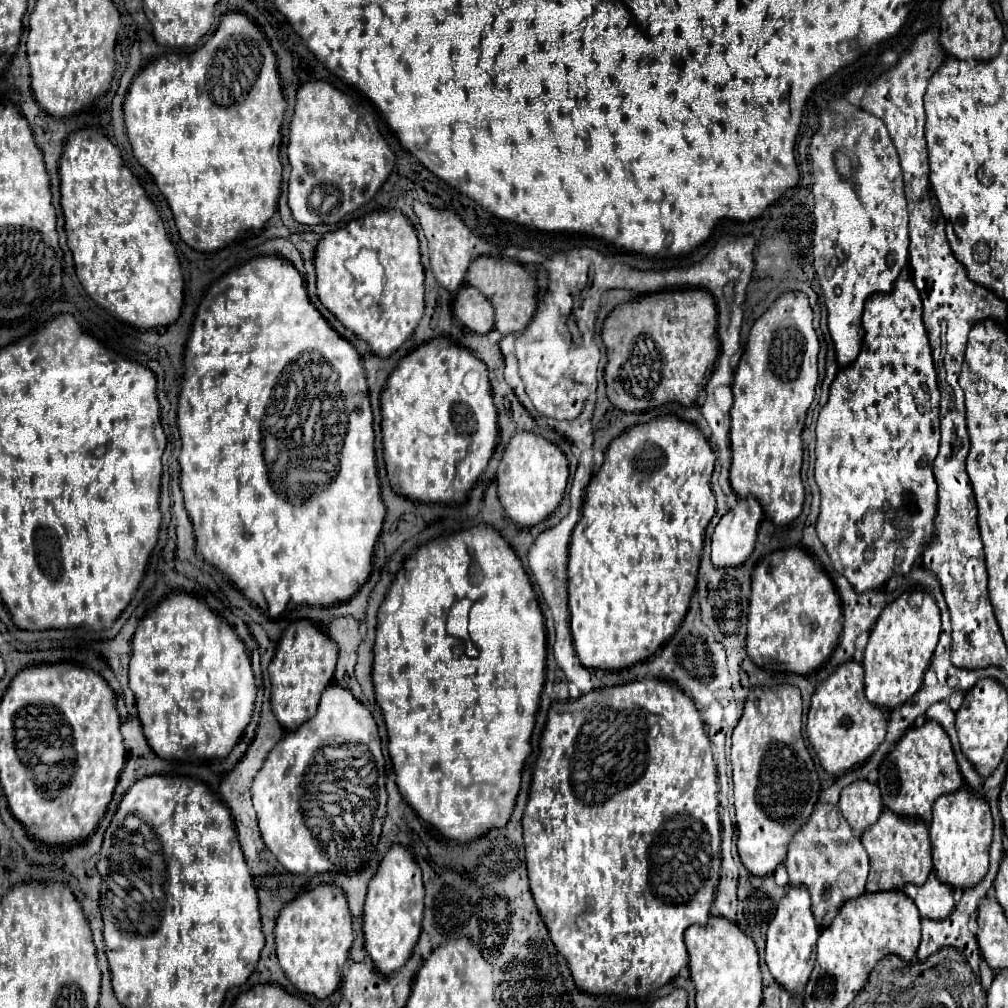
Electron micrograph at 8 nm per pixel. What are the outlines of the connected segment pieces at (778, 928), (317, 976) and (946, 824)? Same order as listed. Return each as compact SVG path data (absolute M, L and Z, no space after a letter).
M789 885L785 897L779 901L777 913L767 929L767 953L765 963L777 983L787 989L789 993L797 993L801 987L805 987L813 961L815 961L815 945L819 939L819 929L815 925L813 913L811 913L811 895L807 887L803 885Z
M321 883L299 893L291 903L285 903L275 923L275 945L281 969L299 991L315 995L317 999L327 999L337 989L353 939L347 895L335 883Z
M969 787L939 797L933 805L929 835L933 845L933 867L943 879L951 879L951 883L961 889L973 887L973 883L983 879L989 867L989 845L993 835L993 817L985 797L975 791L971 793Z

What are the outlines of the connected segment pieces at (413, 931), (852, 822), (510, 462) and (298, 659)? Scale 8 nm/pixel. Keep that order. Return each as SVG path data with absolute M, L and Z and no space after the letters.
M393 843L367 885L367 899L363 907L365 949L381 973L393 973L405 965L419 939L421 919L423 919L421 869L417 867L411 851L405 845Z
M857 779L855 783L847 785L841 791L837 807L843 813L843 817L847 819L851 829L863 831L863 829L871 827L883 811L879 787L871 781Z
M531 433L513 435L503 451L503 459L497 469L497 495L505 509L505 515L521 527L533 527L541 523L561 503L567 477L567 457L557 445Z
M299 619L291 623L279 643L277 653L269 663L269 679L271 679L271 709L279 723L285 729L295 729L299 723L307 721L317 711L317 703L321 691L333 683L337 663L337 645L331 641L327 633L315 627L309 619Z

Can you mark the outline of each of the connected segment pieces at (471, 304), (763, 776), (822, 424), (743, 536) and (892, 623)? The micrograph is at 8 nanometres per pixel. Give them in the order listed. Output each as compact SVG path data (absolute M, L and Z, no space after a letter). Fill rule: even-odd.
M465 285L453 301L453 313L455 317L469 327L475 333L489 333L493 331L493 305L489 303L489 299L477 291L475 287Z
M793 685L757 687L751 697L745 699L743 715L731 737L731 763L733 763L733 785L735 785L735 813L739 827L737 851L743 865L753 875L769 875L787 857L787 845L791 835L803 825L819 797L819 777L813 759L801 737L801 693Z
M903 269L897 277L891 293L873 293L865 301L863 311L863 345L857 355L857 359L851 363L851 367L841 367L837 371L837 377L831 383L829 389L829 401L823 405L819 419L817 419L817 447L815 447L815 481L821 489L821 513L817 519L817 535L821 543L825 545L833 567L853 585L855 591L863 593L875 587L883 587L893 575L905 575L909 573L911 565L919 559L919 551L923 551L923 543L931 539L931 519L935 515L935 495L937 495L937 483L933 477L933 461L939 451L939 389L937 389L937 371L931 357L931 347L927 339L927 329L923 325L923 307L921 307L921 295L911 279L909 269Z
M755 497L737 499L737 505L721 517L711 535L711 561L715 567L735 567L753 553L761 519L763 509Z
M921 587L909 589L889 605L885 605L869 633L869 643L863 653L867 699L885 709L893 709L907 703L921 689L921 679L935 651L939 631L941 631L939 607L927 589ZM913 591L919 591L923 595L919 607L911 607L907 603Z

